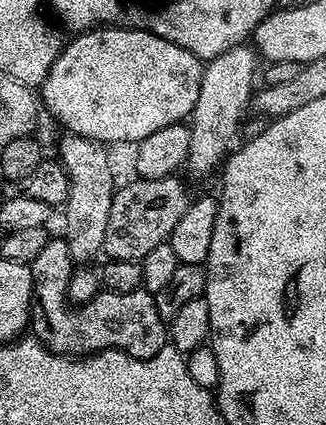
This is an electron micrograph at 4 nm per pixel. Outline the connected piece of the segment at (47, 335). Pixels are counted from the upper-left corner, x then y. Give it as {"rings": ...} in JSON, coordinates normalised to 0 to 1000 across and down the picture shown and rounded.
{"rings":[[[144,562],[123,600],[98,616],[104,706],[92,711],[89,781],[138,821],[190,840],[276,838],[325,821],[368,821],[405,842],[485,835],[515,807],[515,769],[491,746],[472,692],[442,678],[411,689],[307,685],[267,718],[230,722],[209,694],[209,656],[233,619],[218,609],[199,562]]]}

